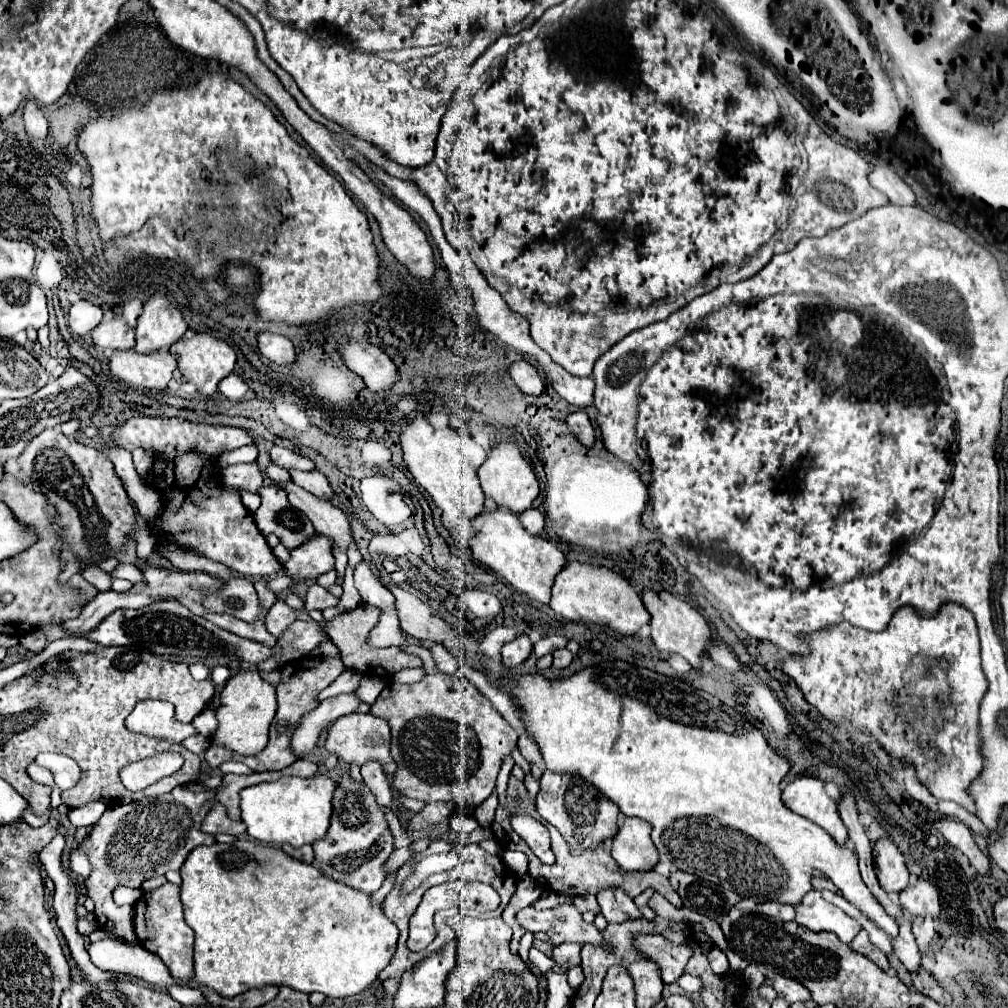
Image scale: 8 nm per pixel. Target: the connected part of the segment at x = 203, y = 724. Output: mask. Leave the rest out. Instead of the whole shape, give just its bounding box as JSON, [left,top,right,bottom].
[193,709,217,737]

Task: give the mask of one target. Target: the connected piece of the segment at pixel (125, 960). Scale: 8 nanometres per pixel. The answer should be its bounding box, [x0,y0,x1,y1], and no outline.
[89,939,177,989]

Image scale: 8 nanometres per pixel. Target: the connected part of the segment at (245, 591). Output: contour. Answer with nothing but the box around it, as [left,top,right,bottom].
[205,577,267,621]

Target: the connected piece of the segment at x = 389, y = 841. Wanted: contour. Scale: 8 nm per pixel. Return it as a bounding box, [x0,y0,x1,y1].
[313,773,393,893]

